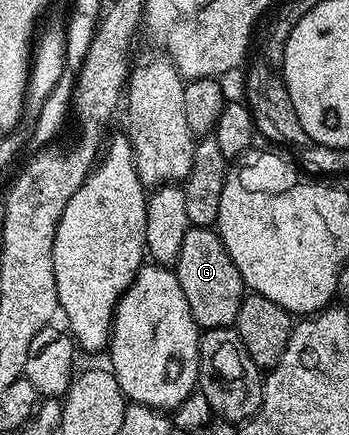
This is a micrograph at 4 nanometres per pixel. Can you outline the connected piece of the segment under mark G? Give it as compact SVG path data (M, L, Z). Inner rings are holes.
M189 225L186 236L182 236L182 252L178 252L178 260L174 264L174 269L178 276L178 284L182 284L182 293L186 296L186 304L190 304L190 312L201 331L223 326L231 327L235 323L238 312L242 308L246 287L234 260L230 260L230 252L226 252L224 241L215 229Z

